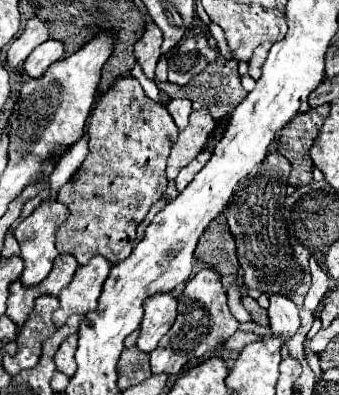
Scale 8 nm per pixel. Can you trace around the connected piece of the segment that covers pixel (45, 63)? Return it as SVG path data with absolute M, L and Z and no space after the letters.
M46 40L42 42L24 62L24 72L30 74L32 78L40 78L46 68L58 60L64 58L64 44L58 40Z

